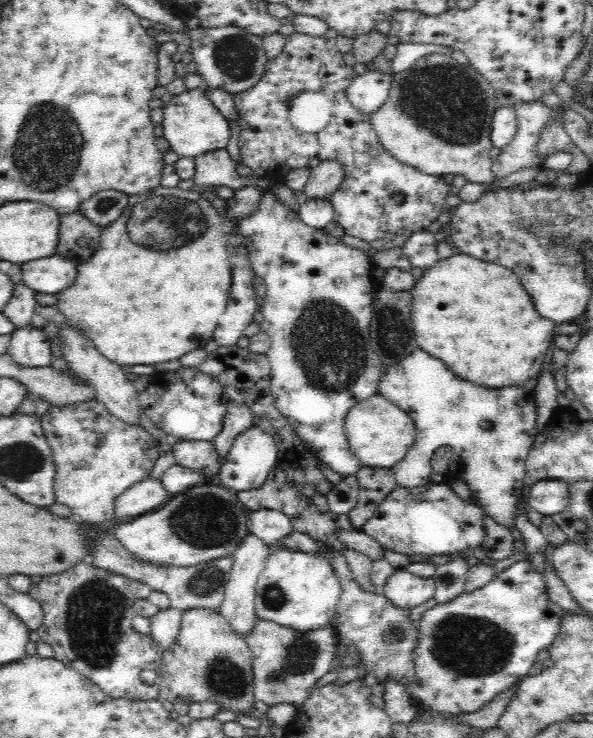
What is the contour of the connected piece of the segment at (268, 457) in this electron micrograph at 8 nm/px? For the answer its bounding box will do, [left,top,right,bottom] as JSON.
[216,426,277,492]

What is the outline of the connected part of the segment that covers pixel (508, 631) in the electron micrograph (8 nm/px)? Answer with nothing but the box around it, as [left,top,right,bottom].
[402,513,564,715]

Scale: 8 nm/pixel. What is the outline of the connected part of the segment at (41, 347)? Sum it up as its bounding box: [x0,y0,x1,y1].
[7,325,52,367]

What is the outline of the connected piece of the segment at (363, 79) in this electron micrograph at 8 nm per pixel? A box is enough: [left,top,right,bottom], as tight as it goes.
[345,70,391,115]

